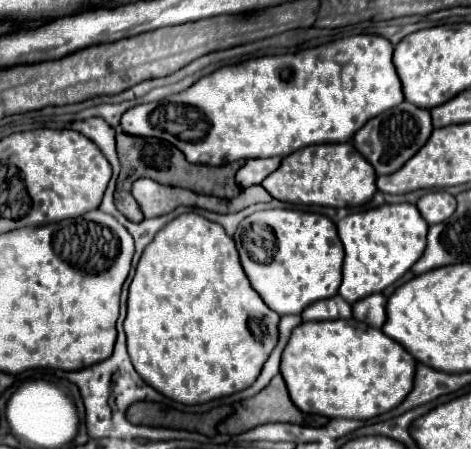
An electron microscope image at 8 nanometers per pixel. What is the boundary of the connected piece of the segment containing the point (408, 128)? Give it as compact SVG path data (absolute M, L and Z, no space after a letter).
M403 101L401 105L373 117L367 121L353 137L355 149L363 153L363 157L375 167L377 175L391 175L401 169L429 139L433 131L431 115L427 109L417 109L415 105Z

